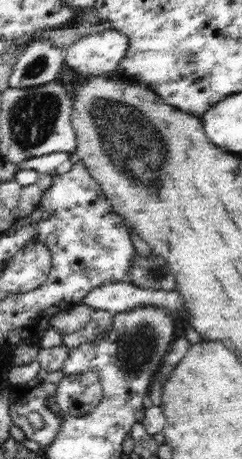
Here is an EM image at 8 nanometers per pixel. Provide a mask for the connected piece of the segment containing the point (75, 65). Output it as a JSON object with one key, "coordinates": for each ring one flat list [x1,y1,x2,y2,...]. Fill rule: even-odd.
{"coordinates":[[101,30,80,37,65,50,67,70,77,74,107,75,117,66,127,52,129,41,117,30]]}

